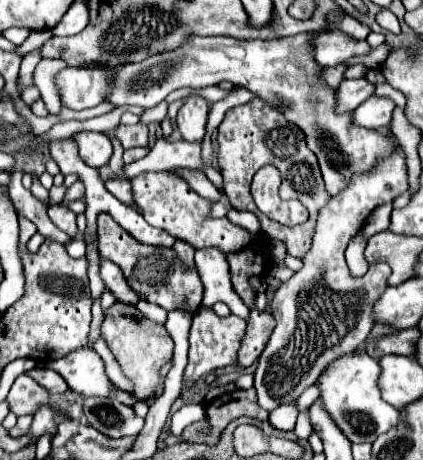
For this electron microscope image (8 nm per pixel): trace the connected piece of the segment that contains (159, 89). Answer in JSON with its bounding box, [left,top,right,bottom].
[105,33,395,195]

